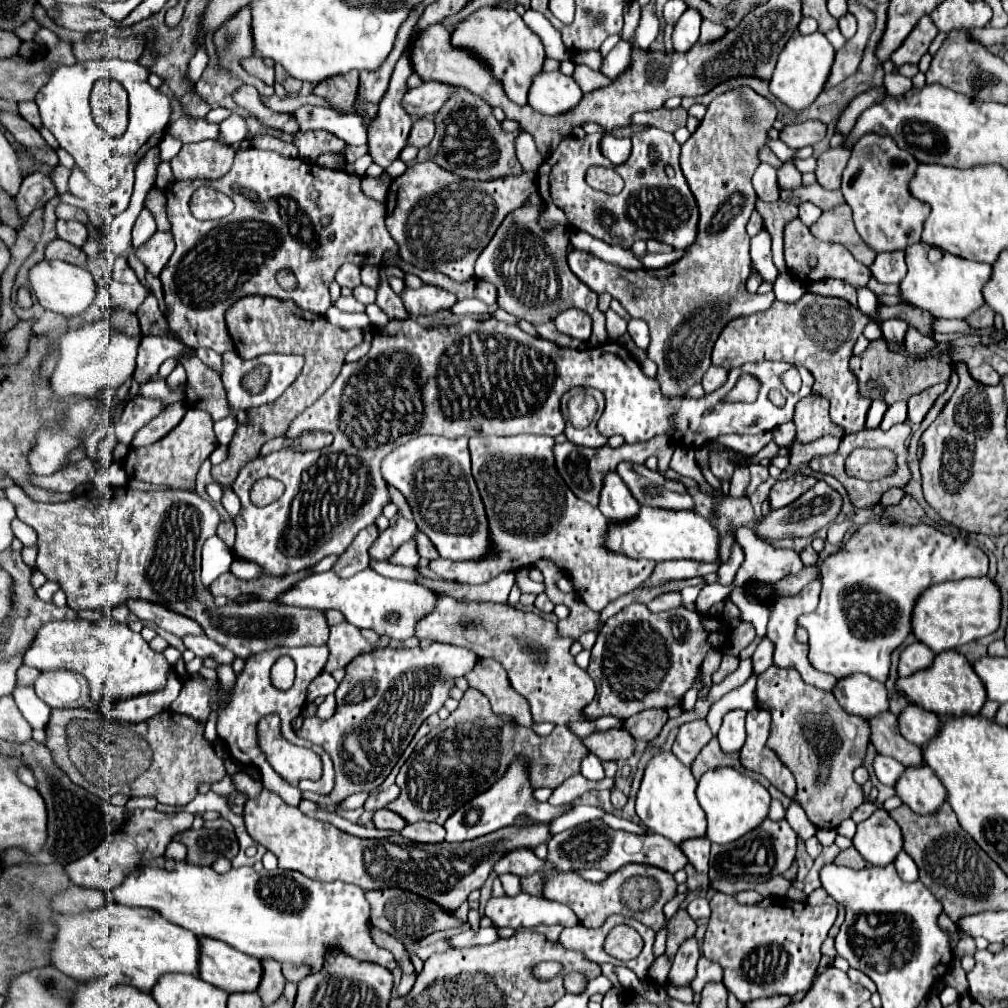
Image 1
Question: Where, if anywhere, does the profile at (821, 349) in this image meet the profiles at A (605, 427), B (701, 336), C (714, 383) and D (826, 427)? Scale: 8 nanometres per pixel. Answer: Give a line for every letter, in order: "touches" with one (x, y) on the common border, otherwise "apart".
A: touches (805, 369)
B: touches (730, 321)
C: touches (720, 366)
D: touches (829, 411)

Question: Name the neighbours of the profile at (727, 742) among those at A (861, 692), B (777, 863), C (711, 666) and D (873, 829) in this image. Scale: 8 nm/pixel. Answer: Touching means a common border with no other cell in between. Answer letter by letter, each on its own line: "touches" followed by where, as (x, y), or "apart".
A: apart
B: apart
C: apart
D: apart

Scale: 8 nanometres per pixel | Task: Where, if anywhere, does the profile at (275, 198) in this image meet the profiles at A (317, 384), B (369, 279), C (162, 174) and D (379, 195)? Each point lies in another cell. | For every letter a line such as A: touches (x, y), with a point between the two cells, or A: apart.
A: touches (265, 295)
B: touches (374, 264)
C: touches (167, 184)
D: touches (368, 197)

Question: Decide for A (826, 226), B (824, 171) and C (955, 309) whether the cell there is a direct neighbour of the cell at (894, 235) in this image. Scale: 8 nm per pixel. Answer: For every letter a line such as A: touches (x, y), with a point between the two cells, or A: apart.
A: touches (857, 230)
B: touches (845, 167)
C: touches (911, 244)

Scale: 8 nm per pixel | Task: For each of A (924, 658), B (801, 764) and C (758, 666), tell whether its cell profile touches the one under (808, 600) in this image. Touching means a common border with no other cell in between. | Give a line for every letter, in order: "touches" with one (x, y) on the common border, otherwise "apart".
A: apart
B: touches (801, 677)
C: touches (772, 649)

